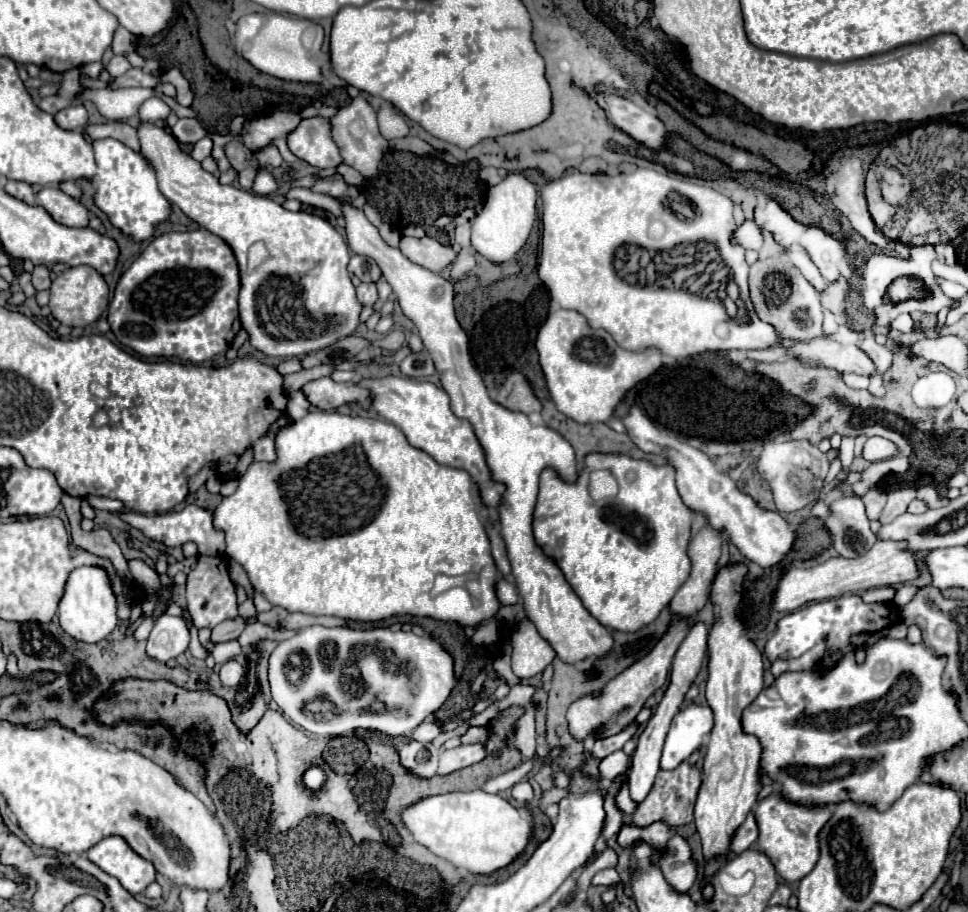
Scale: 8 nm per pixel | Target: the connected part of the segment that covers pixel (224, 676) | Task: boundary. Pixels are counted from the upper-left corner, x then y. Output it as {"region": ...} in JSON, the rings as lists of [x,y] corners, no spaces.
{"region":[[[227,661],[227,663],[221,667],[221,671],[219,671],[221,683],[223,683],[225,687],[235,687],[235,685],[239,685],[239,681],[243,679],[243,675],[245,675],[245,669],[243,669],[241,663],[237,663],[237,661]]]}

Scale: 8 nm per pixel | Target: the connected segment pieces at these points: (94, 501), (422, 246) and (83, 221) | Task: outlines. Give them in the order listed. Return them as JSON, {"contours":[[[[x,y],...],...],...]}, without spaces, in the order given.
{"contours":[[[[89,495],[85,497],[85,501],[93,507],[93,509],[103,509],[103,511],[111,511],[117,513],[119,509],[123,509],[123,505],[115,499],[107,499],[107,497],[97,497],[97,495]]],[[[401,237],[399,249],[411,263],[435,273],[441,273],[457,257],[457,251],[453,247],[445,247],[431,237]]],[[[43,187],[37,193],[37,205],[61,225],[87,227],[89,223],[89,211],[79,201],[65,195],[59,187]]]]}

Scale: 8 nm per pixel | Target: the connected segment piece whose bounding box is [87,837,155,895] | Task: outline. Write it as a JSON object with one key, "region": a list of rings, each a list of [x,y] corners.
{"region":[[[107,837],[87,851],[87,859],[105,873],[119,879],[131,893],[143,893],[155,881],[153,863],[139,857],[123,837]]]}

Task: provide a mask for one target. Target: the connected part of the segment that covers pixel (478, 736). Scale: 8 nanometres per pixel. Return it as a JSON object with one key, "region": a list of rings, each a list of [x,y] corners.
{"region":[[[471,727],[471,729],[461,737],[461,743],[475,743],[475,741],[485,743],[487,737],[489,737],[489,727]]]}

